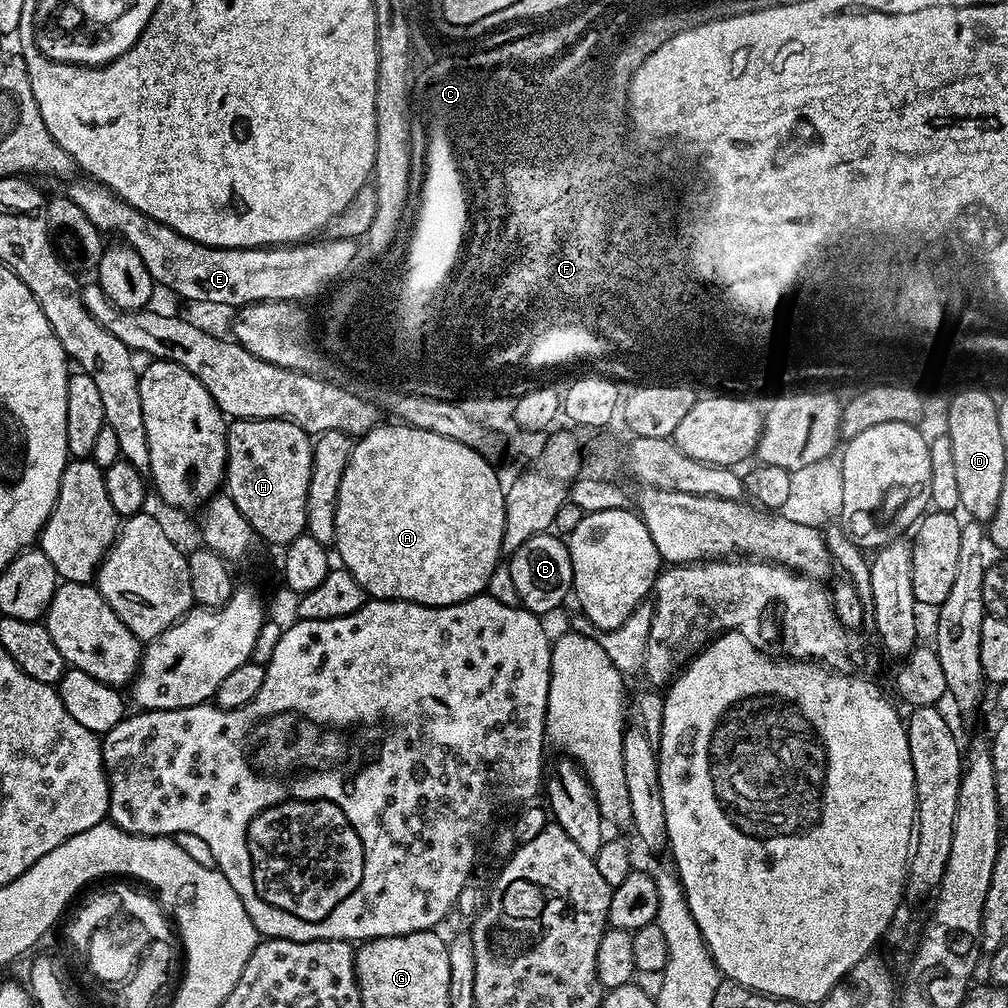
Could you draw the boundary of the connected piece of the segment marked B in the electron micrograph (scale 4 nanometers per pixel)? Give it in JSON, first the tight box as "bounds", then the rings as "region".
{"bounds":[508,531,572,614],"region":[[[551,531],[539,532],[534,538],[526,538],[518,550],[510,553],[508,576],[521,605],[537,614],[552,612],[572,592],[572,563],[567,543]]]}

